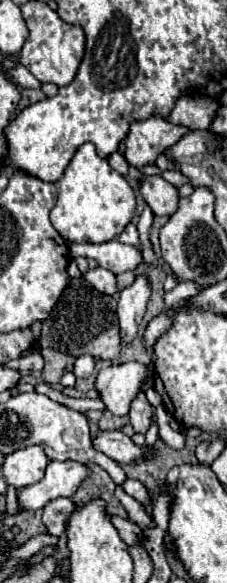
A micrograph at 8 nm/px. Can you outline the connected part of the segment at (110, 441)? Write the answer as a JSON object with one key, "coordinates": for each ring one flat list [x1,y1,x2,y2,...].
{"coordinates":[[98,430,92,436,92,448,104,452,118,464,130,464,146,458,146,452,138,448,126,434,120,430]]}

